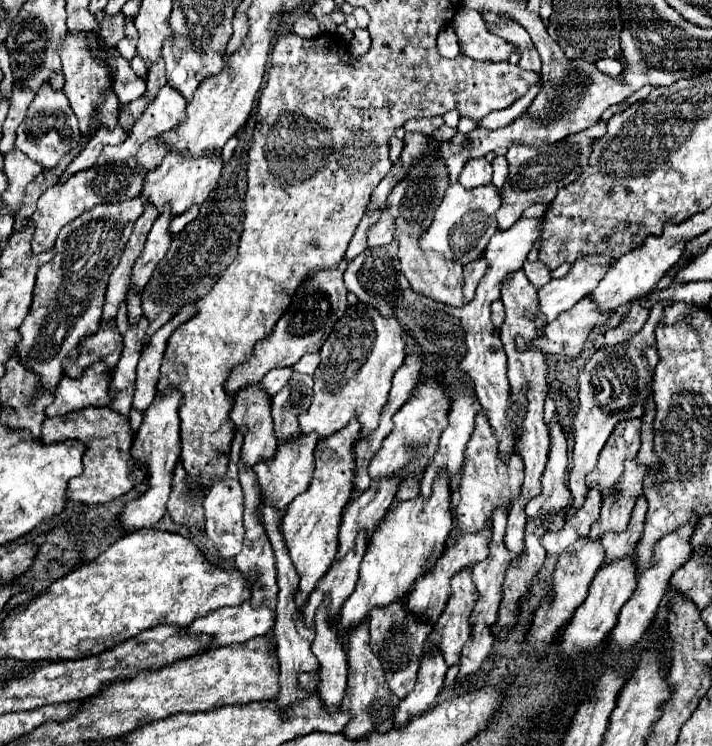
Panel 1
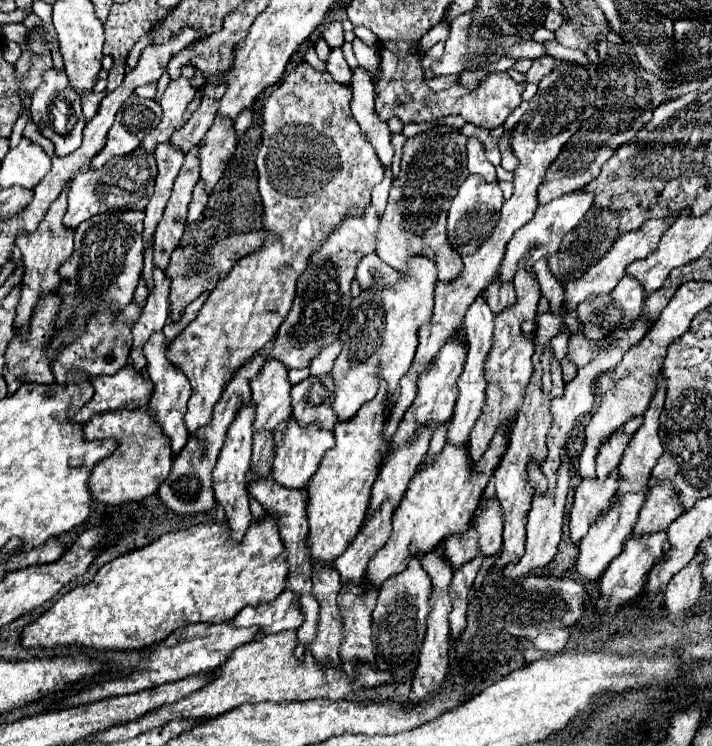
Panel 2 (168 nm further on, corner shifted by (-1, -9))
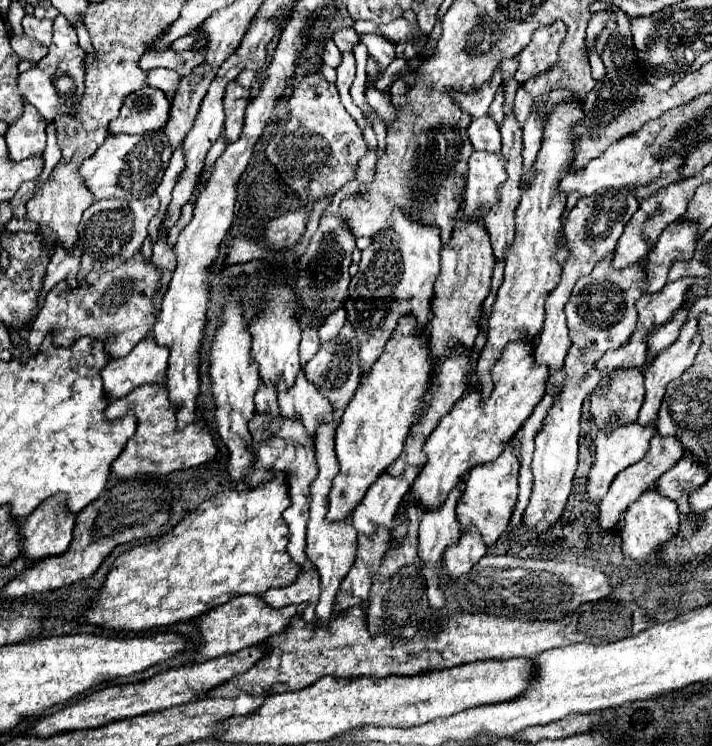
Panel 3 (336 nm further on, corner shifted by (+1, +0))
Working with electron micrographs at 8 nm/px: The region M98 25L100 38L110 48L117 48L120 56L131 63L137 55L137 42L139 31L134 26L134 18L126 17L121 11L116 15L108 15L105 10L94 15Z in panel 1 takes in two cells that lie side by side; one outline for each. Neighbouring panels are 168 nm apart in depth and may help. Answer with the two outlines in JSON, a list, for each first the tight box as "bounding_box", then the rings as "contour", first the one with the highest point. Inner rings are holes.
[{"bounding_box":[94,10,127,48],"contour":[[[103,10],[96,13],[94,17],[97,23],[99,23],[98,32],[100,33],[100,38],[105,40],[105,44],[110,46],[110,48],[115,47],[123,39],[127,23],[126,15],[123,15],[121,11],[116,15],[108,15]]]},{"bounding_box":[115,17,139,63],"contour":[[[127,17],[127,23],[125,25],[125,32],[123,39],[115,45],[120,56],[125,58],[126,61],[131,63],[132,59],[137,55],[137,42],[139,38],[139,31],[134,26],[134,18]]]}]

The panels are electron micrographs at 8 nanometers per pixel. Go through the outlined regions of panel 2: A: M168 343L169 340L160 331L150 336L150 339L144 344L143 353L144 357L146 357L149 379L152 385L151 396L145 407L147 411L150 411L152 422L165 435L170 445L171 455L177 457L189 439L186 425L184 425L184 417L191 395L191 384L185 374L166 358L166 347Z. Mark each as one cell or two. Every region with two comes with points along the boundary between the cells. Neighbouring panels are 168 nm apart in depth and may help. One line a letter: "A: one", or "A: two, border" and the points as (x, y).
A: one

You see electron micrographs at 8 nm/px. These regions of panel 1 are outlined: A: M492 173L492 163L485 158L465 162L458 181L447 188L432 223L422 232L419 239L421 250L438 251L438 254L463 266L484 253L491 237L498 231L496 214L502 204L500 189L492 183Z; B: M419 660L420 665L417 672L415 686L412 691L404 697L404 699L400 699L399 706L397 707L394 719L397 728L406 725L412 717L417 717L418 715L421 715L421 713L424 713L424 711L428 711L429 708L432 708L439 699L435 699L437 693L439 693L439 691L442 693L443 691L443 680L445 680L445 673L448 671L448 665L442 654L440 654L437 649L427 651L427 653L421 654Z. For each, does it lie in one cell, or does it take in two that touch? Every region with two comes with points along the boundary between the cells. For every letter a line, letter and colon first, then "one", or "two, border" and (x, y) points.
A: two, border (458, 180), (467, 188), (491, 182)
B: one

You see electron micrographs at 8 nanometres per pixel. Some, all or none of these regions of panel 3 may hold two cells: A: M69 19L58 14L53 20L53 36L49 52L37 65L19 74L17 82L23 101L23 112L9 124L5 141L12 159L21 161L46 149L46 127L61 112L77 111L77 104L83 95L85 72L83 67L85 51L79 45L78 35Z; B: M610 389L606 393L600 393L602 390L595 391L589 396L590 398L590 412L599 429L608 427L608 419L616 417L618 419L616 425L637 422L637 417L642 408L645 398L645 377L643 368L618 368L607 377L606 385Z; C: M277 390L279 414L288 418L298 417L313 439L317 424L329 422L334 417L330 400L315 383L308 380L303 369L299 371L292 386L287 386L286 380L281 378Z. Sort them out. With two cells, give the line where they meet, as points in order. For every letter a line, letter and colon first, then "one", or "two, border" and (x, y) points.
A: two, border (23, 100), (27, 100), (48, 122)
B: one
C: one

